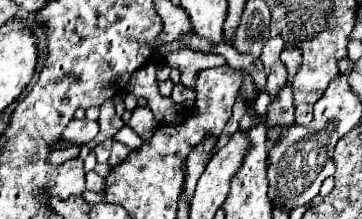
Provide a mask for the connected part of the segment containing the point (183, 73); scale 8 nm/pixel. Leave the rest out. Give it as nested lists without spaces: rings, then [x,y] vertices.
[[[182,48],[168,54],[166,63],[170,67],[178,67],[180,69],[180,81],[186,87],[194,87],[194,75],[200,69],[207,69],[224,65],[224,57],[222,55],[214,55],[214,53],[203,53],[201,51],[192,51],[190,48]]]

